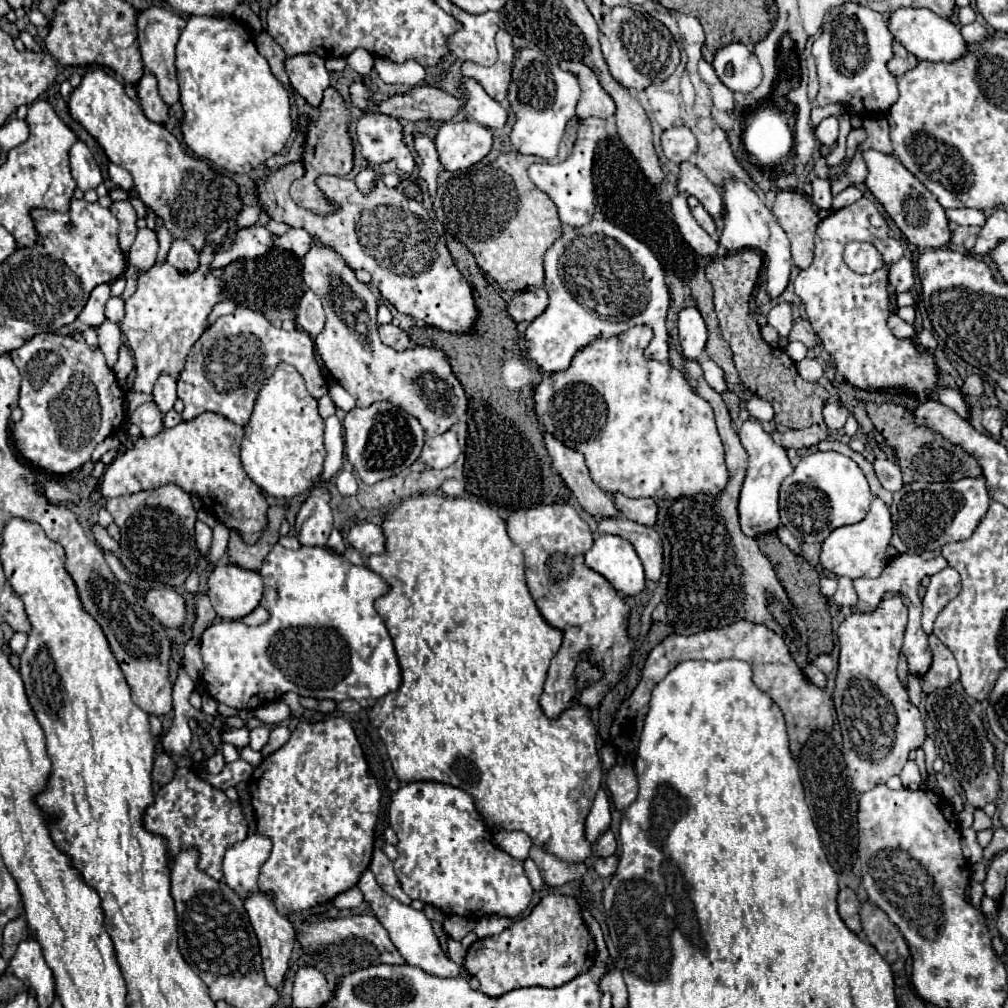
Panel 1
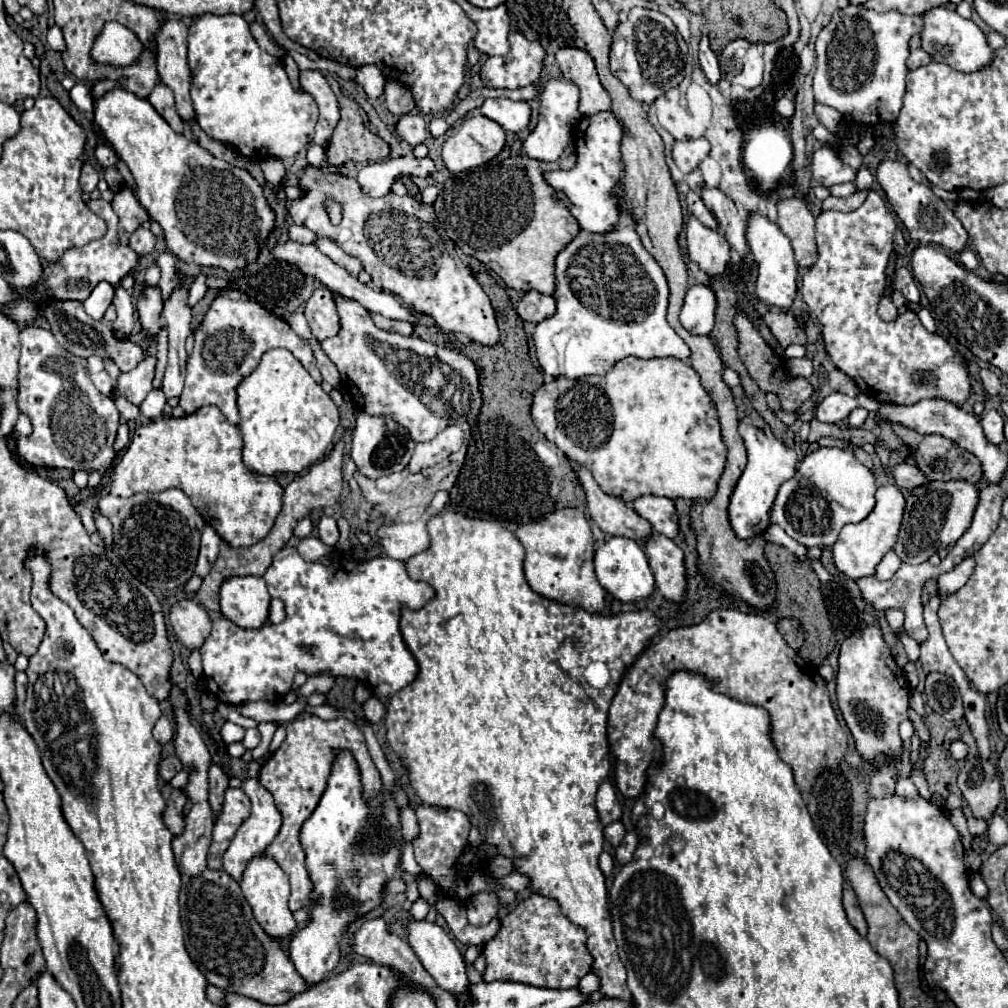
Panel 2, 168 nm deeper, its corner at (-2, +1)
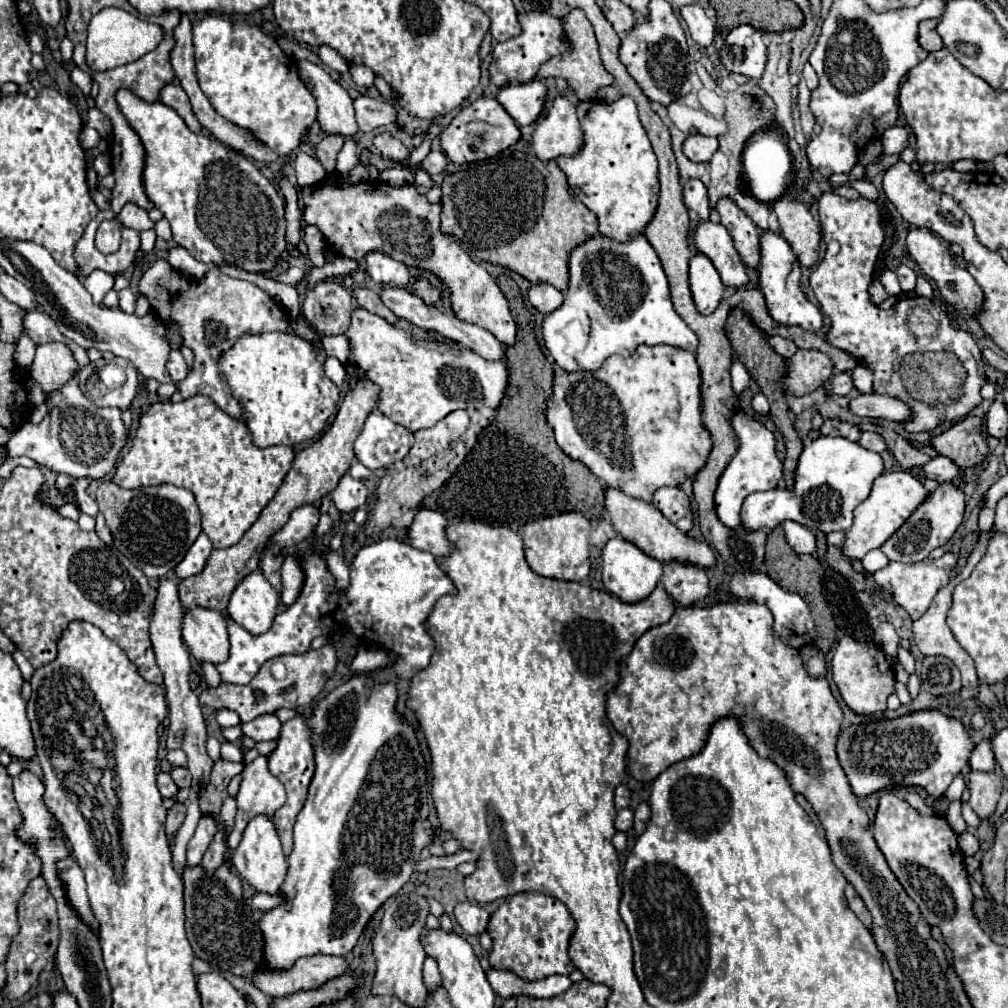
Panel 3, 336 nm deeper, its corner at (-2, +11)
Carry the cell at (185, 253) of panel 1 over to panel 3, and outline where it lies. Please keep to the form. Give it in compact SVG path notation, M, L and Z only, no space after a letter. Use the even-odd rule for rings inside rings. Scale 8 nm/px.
M173 349L173 351L169 353L167 371L169 371L169 375L171 375L171 381L173 381L173 383L179 383L179 381L183 381L183 379L185 379L185 375L187 375L189 367L187 367L187 363L185 363L185 359L183 359L183 355L181 355L181 351L179 351L179 349Z

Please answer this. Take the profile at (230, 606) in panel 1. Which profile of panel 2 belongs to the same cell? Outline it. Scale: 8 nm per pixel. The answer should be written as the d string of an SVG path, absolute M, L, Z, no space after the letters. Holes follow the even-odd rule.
M231 577L221 587L221 613L241 629L261 629L269 617L269 603L261 577Z

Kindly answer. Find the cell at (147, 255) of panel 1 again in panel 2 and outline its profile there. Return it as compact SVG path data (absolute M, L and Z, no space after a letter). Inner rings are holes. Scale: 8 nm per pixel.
M139 227L131 233L129 237L129 247L135 249L139 255L145 255L145 253L151 253L153 247L155 247L155 235L145 229L145 227Z

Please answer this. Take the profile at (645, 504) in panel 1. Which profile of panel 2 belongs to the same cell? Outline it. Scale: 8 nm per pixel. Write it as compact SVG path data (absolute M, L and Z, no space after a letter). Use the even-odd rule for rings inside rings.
M647 495L647 497L639 497L633 501L633 509L643 517L647 519L653 529L669 539L677 537L679 533L679 519L677 519L677 509L675 509L675 503L667 497L653 497L653 495Z

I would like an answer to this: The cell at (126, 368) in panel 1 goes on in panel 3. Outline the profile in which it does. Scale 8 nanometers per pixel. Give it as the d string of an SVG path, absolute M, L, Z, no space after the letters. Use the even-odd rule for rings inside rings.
M121 289L121 291L117 291L117 295L119 295L119 307L125 313L133 313L135 311L135 301L137 301L133 291L131 289Z

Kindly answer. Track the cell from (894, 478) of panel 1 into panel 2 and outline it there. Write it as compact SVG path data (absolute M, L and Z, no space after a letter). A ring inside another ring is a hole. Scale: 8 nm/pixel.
M901 463L895 467L893 471L895 475L895 483L901 487L901 489L915 489L919 485L925 485L929 483L929 479L923 475L923 471L913 465L913 463Z

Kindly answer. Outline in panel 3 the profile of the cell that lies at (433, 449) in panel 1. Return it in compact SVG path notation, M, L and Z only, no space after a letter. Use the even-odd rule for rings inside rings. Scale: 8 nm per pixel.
M453 411L447 415L447 419L441 419L435 427L427 431L415 433L415 443L409 451L409 455L403 459L403 465L417 465L443 449L447 449L453 441L457 441L465 429L469 427L469 415L467 411Z

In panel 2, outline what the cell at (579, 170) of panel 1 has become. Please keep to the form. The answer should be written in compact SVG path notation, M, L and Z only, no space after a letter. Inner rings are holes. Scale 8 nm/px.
M611 111L589 117L583 131L583 139L577 141L577 163L569 171L549 171L545 173L547 183L557 191L557 195L567 203L573 217L579 221L581 229L589 233L609 233L615 229L621 209L621 123Z

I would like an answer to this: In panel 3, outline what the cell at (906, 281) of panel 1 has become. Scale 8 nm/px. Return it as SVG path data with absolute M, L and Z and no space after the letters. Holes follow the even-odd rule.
M899 265L899 269L897 269L897 277L899 277L901 289L903 289L905 293L911 293L911 291L915 291L917 273L915 273L911 267L907 267L907 265Z

